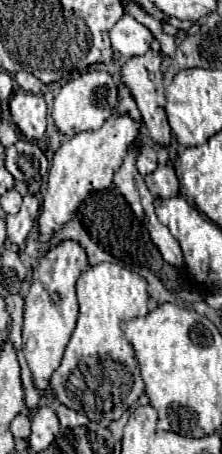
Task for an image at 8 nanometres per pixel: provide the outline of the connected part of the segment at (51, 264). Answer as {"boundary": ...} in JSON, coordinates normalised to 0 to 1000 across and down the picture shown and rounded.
{"boundary":[[[302,529],[302,533],[266,537],[257,546],[221,551],[176,573],[176,581],[149,599],[149,621],[113,652],[104,780],[122,789],[158,855],[203,872],[239,872],[239,859],[221,855],[221,833],[266,811],[293,762],[302,762],[302,753],[329,736],[338,709],[347,709],[356,674],[347,674],[347,652],[338,652],[338,621],[383,581],[392,581],[392,564],[347,533]]]}

